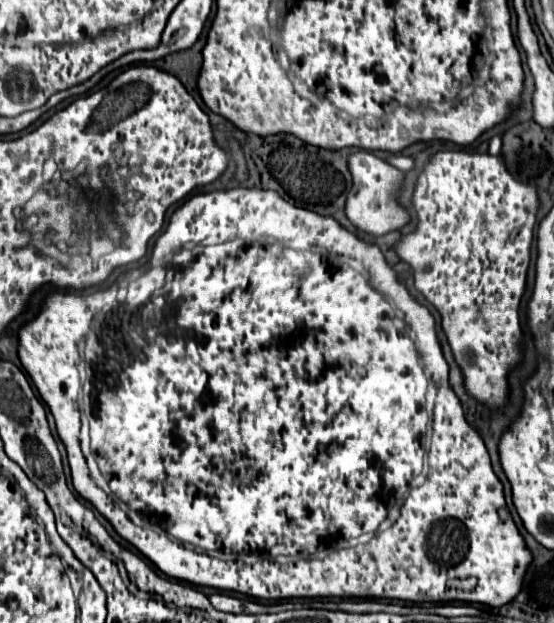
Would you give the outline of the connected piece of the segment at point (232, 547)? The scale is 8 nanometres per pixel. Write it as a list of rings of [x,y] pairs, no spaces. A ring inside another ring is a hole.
[[[236,187],[236,189],[228,189],[228,191],[212,191],[212,193],[210,193],[210,199],[208,199],[208,193],[198,193],[198,195],[194,195],[194,197],[190,197],[190,199],[188,199],[188,201],[186,201],[186,203],[184,203],[184,205],[182,205],[182,207],[178,207],[178,209],[176,209],[176,211],[174,211],[174,213],[172,213],[172,217],[170,217],[170,221],[168,221],[168,227],[166,227],[166,231],[164,231],[164,233],[162,233],[162,235],[160,235],[160,237],[158,237],[158,239],[156,239],[156,243],[154,243],[154,249],[152,249],[152,257],[150,257],[150,265],[149,265],[149,263],[147,263],[147,264],[144,264],[144,265],[142,265],[142,267],[139,267],[139,268],[135,268],[135,269],[134,269],[134,270],[133,270],[133,269],[131,269],[131,270],[130,270],[130,271],[128,271],[128,272],[127,272],[127,273],[125,273],[125,274],[123,274],[123,275],[122,275],[122,276],[120,276],[120,277],[119,277],[119,279],[118,279],[118,280],[117,280],[117,281],[116,281],[116,282],[113,282],[113,283],[112,283],[112,284],[109,284],[109,285],[107,285],[107,286],[105,286],[105,288],[101,288],[101,289],[100,289],[100,290],[99,290],[99,291],[97,291],[97,292],[95,292],[95,293],[92,293],[92,295],[83,295],[83,294],[75,294],[75,295],[74,295],[74,293],[58,293],[58,291],[54,291],[54,293],[48,293],[48,295],[46,295],[46,297],[44,297],[44,299],[42,299],[42,303],[40,303],[40,313],[38,313],[38,315],[36,315],[36,317],[34,317],[34,319],[30,319],[30,321],[28,321],[28,323],[24,323],[24,325],[22,325],[22,329],[20,329],[20,331],[18,331],[18,357],[20,357],[20,363],[22,363],[22,367],[24,367],[24,369],[26,369],[26,373],[28,373],[28,375],[30,375],[30,379],[32,379],[32,381],[34,381],[34,385],[36,385],[36,389],[38,389],[38,393],[40,393],[40,397],[42,397],[42,401],[44,401],[44,403],[46,403],[46,405],[48,405],[48,407],[50,407],[50,413],[52,413],[52,417],[54,417],[54,421],[56,421],[56,433],[58,433],[58,437],[60,437],[60,441],[62,441],[62,443],[64,443],[64,447],[66,447],[66,453],[68,453],[68,465],[70,465],[70,471],[72,471],[72,485],[74,485],[74,489],[76,489],[76,491],[78,491],[78,493],[80,493],[80,497],[82,497],[82,499],[86,499],[86,501],[88,501],[88,503],[92,503],[92,505],[94,505],[94,507],[96,507],[96,509],[98,509],[98,511],[100,511],[100,515],[104,515],[104,517],[106,517],[106,519],[108,519],[108,521],[110,521],[110,525],[112,525],[112,527],[114,527],[114,531],[116,531],[116,533],[118,533],[118,535],[120,535],[120,537],[122,537],[122,539],[126,539],[126,541],[128,541],[128,543],[130,543],[130,545],[134,545],[134,547],[136,547],[136,549],[138,549],[138,551],[140,551],[140,553],[142,553],[142,555],[144,555],[144,557],[146,557],[146,559],[150,559],[150,561],[152,561],[152,563],[154,563],[154,565],[156,565],[156,567],[158,567],[158,569],[160,569],[160,571],[162,571],[162,573],[164,573],[164,575],[168,575],[168,577],[172,577],[172,579],[180,579],[180,581],[188,581],[188,583],[192,583],[192,585],[202,585],[202,587],[212,587],[212,589],[220,589],[220,591],[236,591],[236,593],[242,593],[242,595],[248,595],[248,597],[256,597],[256,599],[304,599],[304,597],[344,597],[344,599],[350,599],[350,597],[358,597],[358,599],[402,599],[402,601],[412,601],[412,603],[426,603],[426,601],[434,601],[434,603],[448,603],[448,601],[462,601],[462,603],[480,603],[480,605],[490,605],[490,607],[502,607],[502,605],[506,605],[506,603],[510,603],[510,601],[512,601],[512,599],[514,599],[514,597],[516,597],[516,595],[518,595],[518,593],[520,593],[520,591],[522,591],[522,585],[524,585],[524,575],[526,575],[526,571],[528,571],[528,567],[530,567],[530,563],[532,563],[532,553],[530,553],[530,551],[528,551],[528,547],[526,547],[526,543],[524,543],[524,539],[522,539],[522,535],[520,535],[520,531],[518,531],[518,527],[516,527],[516,523],[514,523],[514,519],[512,519],[512,515],[510,515],[510,511],[508,511],[508,507],[506,507],[506,501],[504,501],[504,493],[502,493],[502,483],[500,483],[500,481],[498,481],[498,477],[496,477],[496,475],[494,475],[494,471],[492,471],[492,465],[490,465],[490,457],[488,457],[488,449],[486,449],[486,445],[484,445],[484,441],[482,441],[482,437],[480,437],[480,435],[478,435],[478,433],[476,433],[476,429],[474,429],[474,427],[472,427],[472,425],[470,425],[470,423],[468,423],[468,421],[466,421],[466,417],[464,417],[464,411],[462,411],[462,405],[460,405],[460,399],[458,399],[458,397],[456,397],[456,395],[454,395],[454,391],[452,391],[452,387],[450,387],[450,383],[449,383],[449,365],[448,365],[448,363],[447,363],[447,361],[446,361],[446,359],[444,359],[444,355],[442,355],[442,347],[440,347],[440,341],[438,341],[438,335],[436,335],[436,321],[434,321],[434,317],[432,317],[432,313],[430,313],[430,311],[428,311],[428,309],[426,309],[426,307],[424,307],[424,305],[420,305],[420,303],[418,303],[418,301],[416,301],[416,299],[414,299],[414,297],[412,297],[412,295],[410,295],[410,291],[408,291],[408,289],[406,289],[406,285],[404,285],[404,283],[400,283],[400,281],[398,281],[398,277],[396,277],[396,271],[394,271],[394,269],[392,269],[392,267],[390,267],[390,265],[388,265],[388,263],[386,263],[386,259],[384,259],[384,255],[382,255],[382,251],[380,251],[380,247],[378,247],[378,245],[374,245],[374,243],[366,243],[366,241],[362,241],[362,239],[360,239],[360,237],[356,237],[356,235],[354,235],[354,233],[350,233],[350,231],[348,231],[348,229],[344,229],[344,227],[342,227],[342,225],[340,225],[340,223],[338,223],[338,221],[336,221],[336,219],[334,219],[334,217],[324,217],[324,215],[318,215],[318,213],[310,213],[310,211],[308,211],[308,209],[300,209],[300,207],[294,207],[294,205],[292,205],[292,203],[288,203],[288,201],[286,201],[286,199],[282,199],[282,197],[280,197],[280,195],[278,195],[278,193],[274,193],[274,191],[268,191],[268,189],[246,189],[246,187]],[[192,243],[194,243],[194,245],[196,245],[196,247],[194,247],[194,249],[188,249],[188,251],[182,251],[182,253],[180,253],[180,255],[182,255],[182,259],[184,259],[184,261],[182,261],[182,263],[178,263],[178,265],[166,265],[166,268],[162,268],[162,269],[155,269],[155,268],[154,268],[154,267],[150,267],[150,265],[164,265],[164,263],[166,263],[166,261],[170,261],[170,259],[172,259],[172,257],[174,257],[174,253],[176,253],[176,251],[178,251],[178,249],[184,249],[184,247],[186,247],[186,245],[192,245]],[[188,261],[194,261],[194,267],[192,267],[192,269],[190,269],[190,267],[188,267],[188,269],[186,269],[186,267],[184,267],[184,265],[186,265],[186,263],[188,263]],[[186,281],[188,281],[188,285],[190,285],[190,283],[194,283],[194,291],[196,291],[196,295],[194,295],[194,297],[196,297],[196,299],[194,299],[194,301],[186,301]],[[168,305],[176,305],[176,323],[174,323],[174,325],[172,325],[172,329],[170,329],[170,333],[168,333],[168,335],[166,335],[166,329],[164,329],[164,327],[166,327],[166,325],[168,325],[168,317],[166,317],[166,315],[164,315],[164,309],[166,309],[166,307],[168,307]],[[320,311],[324,311],[324,313],[332,313],[332,319],[324,319],[324,321],[328,321],[328,323],[320,323]],[[179,419],[186,419],[186,431],[175,431],[175,428],[176,428],[176,422],[177,422],[177,421],[178,421],[178,420],[179,420]],[[424,456],[426,456],[426,457],[427,457],[427,459],[428,459],[428,466],[429,466],[429,469],[428,469],[428,477],[426,477],[426,483],[424,483],[424,485],[422,485],[422,487],[420,487],[420,489],[412,489],[412,493],[410,493],[410,495],[408,495],[408,499],[406,499],[406,503],[404,503],[404,507],[402,507],[402,513],[400,513],[400,517],[398,517],[398,521],[396,521],[396,523],[394,523],[394,525],[392,525],[392,527],[390,527],[390,529],[386,529],[386,533],[380,533],[380,535],[374,535],[374,537],[372,537],[372,541],[368,541],[368,543],[366,543],[366,545],[358,545],[358,547],[354,547],[354,549],[340,549],[340,551],[336,551],[336,549],[334,549],[334,551],[332,551],[332,553],[328,553],[328,555],[326,555],[326,557],[324,557],[324,559],[316,559],[316,557],[312,557],[312,555],[316,555],[316,553],[318,553],[318,551],[320,551],[320,549],[322,549],[322,545],[324,545],[324,543],[326,543],[326,541],[328,541],[328,539],[354,539],[354,537],[358,537],[358,535],[362,535],[362,533],[368,533],[368,531],[376,531],[376,529],[378,529],[378,525],[380,525],[380,523],[382,523],[382,521],[384,521],[384,519],[386,519],[386,517],[388,517],[388,510],[389,510],[389,509],[390,509],[390,507],[392,507],[392,505],[389,505],[389,504],[390,504],[390,502],[389,502],[389,499],[390,499],[390,497],[389,497],[389,496],[388,496],[388,495],[387,495],[387,494],[386,494],[386,493],[390,493],[390,495],[392,495],[392,497],[394,497],[394,505],[396,505],[396,499],[398,499],[398,497],[402,497],[402,495],[404,495],[404,493],[406,493],[406,491],[408,491],[408,483],[410,483],[410,479],[412,479],[412,477],[416,477],[416,475],[420,475],[420,471],[422,471],[422,457],[424,457]],[[107,483],[108,483],[108,485],[110,485],[110,491],[112,491],[112,497],[114,497],[114,499],[116,499],[116,501],[118,501],[118,503],[123,503],[123,504],[124,504],[124,509],[136,509],[136,510],[137,510],[137,512],[138,512],[138,513],[139,513],[139,514],[140,514],[140,515],[142,515],[142,517],[144,517],[144,519],[148,519],[148,521],[150,521],[150,523],[152,523],[152,525],[158,525],[158,527],[160,527],[160,529],[164,529],[164,533],[156,533],[156,531],[154,531],[154,529],[144,529],[144,527],[138,527],[138,525],[134,525],[134,523],[132,523],[132,521],[130,521],[130,519],[128,519],[128,515],[126,515],[126,511],[122,511],[122,507],[118,507],[118,503],[114,503],[114,501],[112,501],[112,499],[110,499],[110,494],[109,494],[109,493],[108,493],[108,492],[107,492],[107,491],[106,491],[106,492],[105,492],[105,493],[104,493],[104,491],[102,491],[102,489],[100,489],[100,487],[96,487],[96,485],[97,485],[97,486],[98,486],[98,485],[106,485],[106,486],[108,486],[108,485],[107,485]]]

